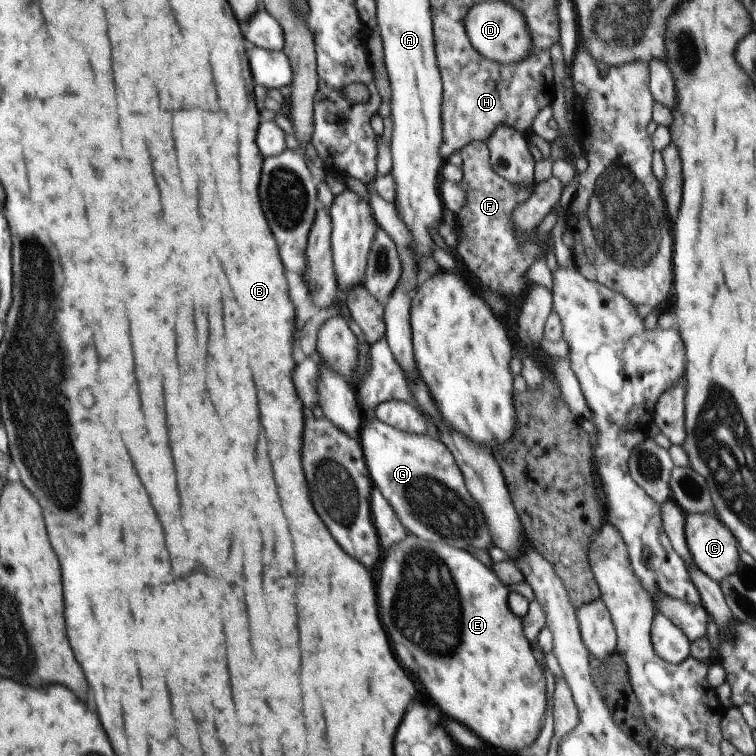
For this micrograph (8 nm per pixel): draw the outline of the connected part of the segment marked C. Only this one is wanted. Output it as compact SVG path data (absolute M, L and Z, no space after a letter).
M701 513L685 514L685 534L688 550L690 550L694 564L708 574L712 580L720 583L726 576L734 574L740 564L739 543L728 528L715 515Z

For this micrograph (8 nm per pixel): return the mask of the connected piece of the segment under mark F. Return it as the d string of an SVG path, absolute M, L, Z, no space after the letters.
M484 141L468 143L458 153L463 158L463 177L459 185L465 190L467 199L465 206L452 218L459 227L458 244L454 249L479 287L487 292L496 292L502 298L520 296L530 286L524 274L536 258L546 257L546 252L550 250L550 239L542 246L538 244L536 230L525 241L519 241L513 223L515 207L528 200L535 188L532 185L520 188L498 176L492 168L490 152Z

